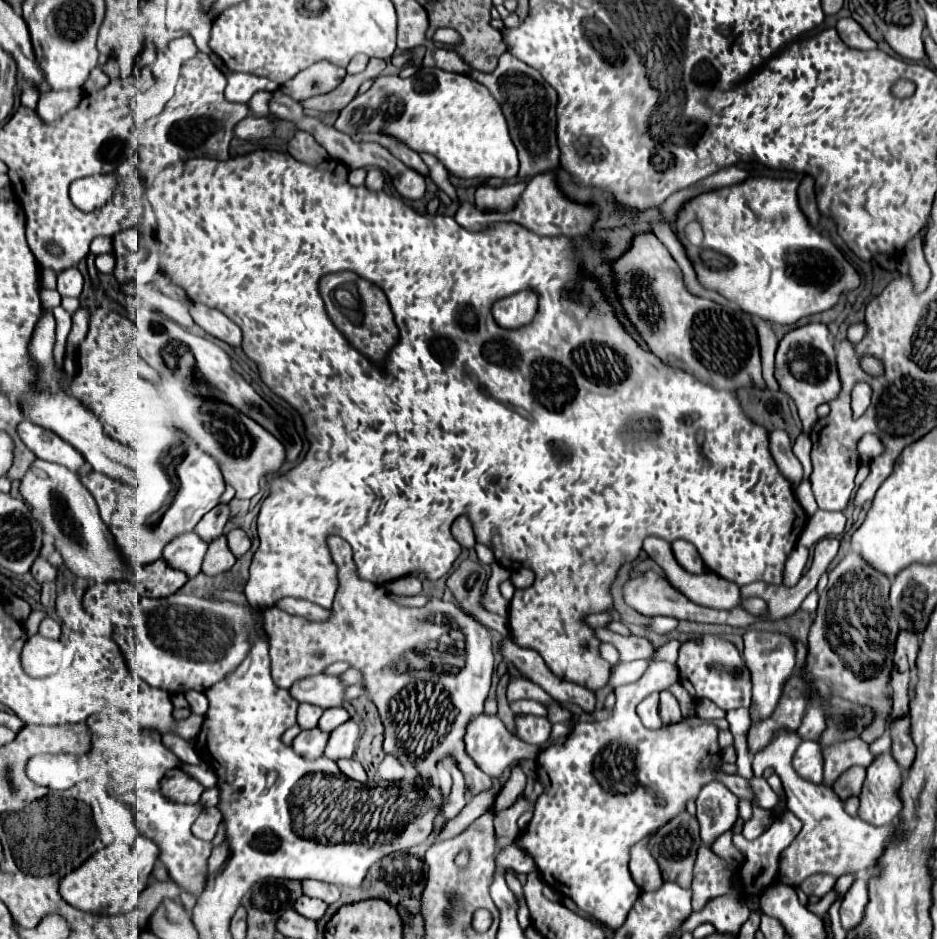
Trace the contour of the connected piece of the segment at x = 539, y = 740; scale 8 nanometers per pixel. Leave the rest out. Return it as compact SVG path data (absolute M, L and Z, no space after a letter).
M516 716L516 736L528 744L542 746L550 738L552 724L538 716Z

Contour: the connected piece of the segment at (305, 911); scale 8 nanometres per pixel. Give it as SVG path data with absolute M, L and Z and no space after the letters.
M300 896L298 898L298 902L296 902L296 906L294 906L302 916L306 916L306 918L310 918L310 920L320 920L324 914L326 914L326 910L328 910L328 906L324 904L324 902L320 902L320 900L312 900L312 898L308 898L308 896Z

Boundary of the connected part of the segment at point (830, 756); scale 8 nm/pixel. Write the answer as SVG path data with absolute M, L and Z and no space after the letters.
M856 738L856 742L844 742L844 746L836 746L836 750L822 750L824 752L824 784L832 786L832 782L850 766L864 766L868 768L876 756L870 752L870 746Z

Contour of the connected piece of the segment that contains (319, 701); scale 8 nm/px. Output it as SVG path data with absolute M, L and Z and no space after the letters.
M318 674L296 682L296 686L290 688L290 694L296 696L298 702L316 704L320 708L334 708L334 706L342 706L346 688L348 686L340 680L340 676Z

